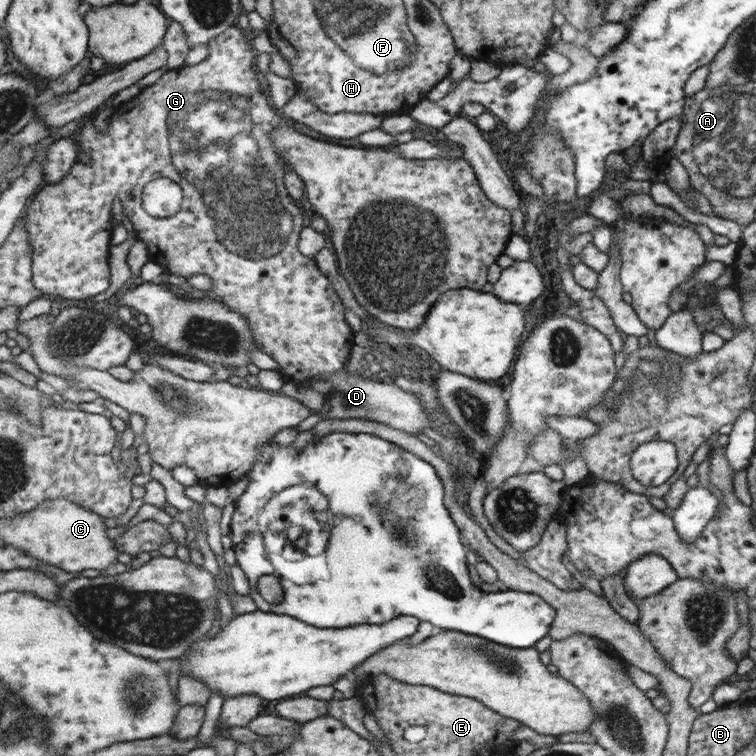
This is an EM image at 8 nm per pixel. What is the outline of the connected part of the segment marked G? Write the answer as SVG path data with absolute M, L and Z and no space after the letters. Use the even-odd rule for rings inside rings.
M239 26L227 27L221 34L206 42L208 53L205 60L193 66L183 65L177 69L166 70L152 85L144 87L136 95L127 99L125 104L115 108L111 122L108 123L108 128L103 133L95 131L93 121L88 121L86 118L83 120L80 125L82 133L79 137L79 144L83 154L87 154L91 158L89 166L78 161L69 171L65 180L55 184L45 184L28 206L28 221L25 228L29 234L29 244L33 246L33 282L41 293L57 295L63 299L77 300L81 303L109 290L112 287L112 268L109 265L109 246L111 246L111 230L113 230L111 210L113 210L115 198L119 198L125 208L126 215L134 226L135 233L146 244L150 255L156 263L161 264L163 270L169 274L183 276L185 279L192 274L208 275L213 283L213 288L210 291L219 298L220 303L227 305L233 312L238 312L239 315L246 318L254 343L263 354L269 356L277 364L277 373L283 382L291 380L294 384L316 383L322 380L326 374L339 372L341 368L346 367L345 362L349 359L352 331L344 319L344 306L340 302L339 294L332 288L327 276L317 269L312 258L307 258L297 251L299 234L304 231L305 224L309 224L309 220L305 220L305 208L301 206L301 203L288 195L287 189L284 187L283 168L286 165L285 161L281 160L272 141L269 140L270 132L276 126L286 124L281 121L281 112L277 112L277 107L274 107L273 100L270 99L262 72L257 70L258 52L257 48L254 48L249 41L251 36L250 32L242 30ZM157 177L167 177L171 182L176 182L184 194L180 209L171 217L153 217L144 209L142 200L144 188L152 180L157 180Z

